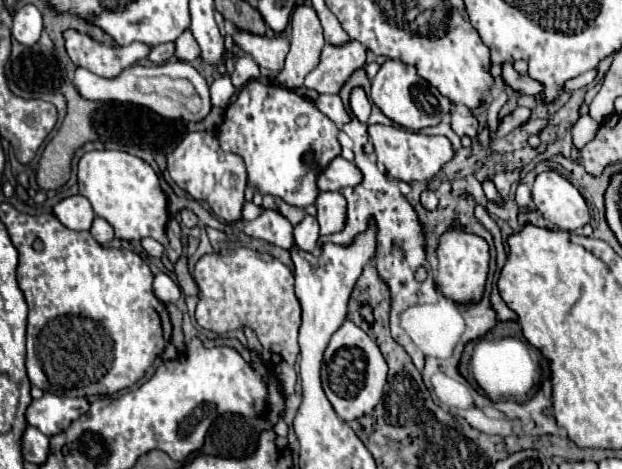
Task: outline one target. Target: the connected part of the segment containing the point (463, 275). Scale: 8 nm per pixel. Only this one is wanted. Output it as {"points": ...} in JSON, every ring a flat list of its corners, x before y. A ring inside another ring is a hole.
{"points":[[450,230,442,236,438,246,438,268,436,268,436,288,450,300,474,302,482,298,486,272,488,272,488,244,482,238,464,234,462,230]]}

